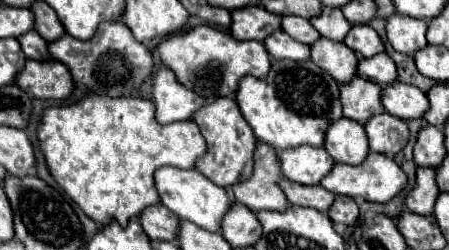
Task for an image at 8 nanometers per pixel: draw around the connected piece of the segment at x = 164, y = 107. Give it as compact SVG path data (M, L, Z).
M161 67L151 77L151 97L155 103L155 119L165 125L173 121L191 119L191 115L205 103L203 97L193 95L181 83L177 83L171 69Z

